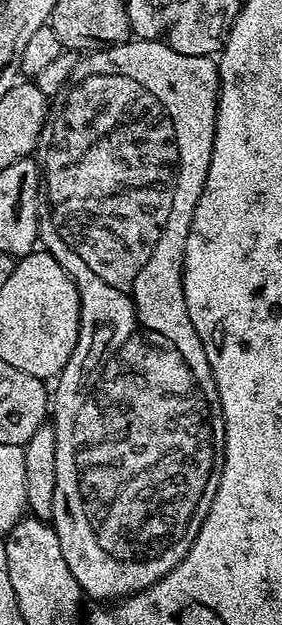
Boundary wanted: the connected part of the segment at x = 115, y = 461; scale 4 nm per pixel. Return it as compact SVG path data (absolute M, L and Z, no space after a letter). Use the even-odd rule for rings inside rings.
M130 38L124 44L110 44L98 47L88 54L82 55L77 61L75 70L71 70L69 81L65 83L61 93L52 97L49 105L49 113L45 116L45 125L41 131L41 141L37 144L35 159L37 167L41 170L41 191L39 203L41 205L41 218L39 221L39 240L44 251L49 252L67 270L69 277L75 282L79 290L79 302L81 303L81 329L75 350L67 362L67 366L56 377L57 389L51 392L51 423L55 430L55 506L53 507L53 528L59 538L59 550L63 550L63 559L67 561L67 570L75 574L75 582L79 582L82 593L86 597L94 596L97 602L116 602L132 596L134 592L142 592L155 582L159 582L191 550L207 514L211 510L211 502L215 502L215 494L219 490L219 478L223 474L225 465L225 419L219 402L219 390L215 386L215 378L211 370L211 362L207 362L207 350L203 350L203 342L199 334L195 334L195 326L191 326L191 318L187 314L187 302L185 301L185 247L187 246L187 234L195 214L195 206L203 194L203 186L207 182L207 170L211 166L211 154L215 146L215 130L217 129L217 99L221 93L221 76L217 72L218 61L213 56L192 56L191 54L179 54L179 50L171 50L162 40L138 40Z

